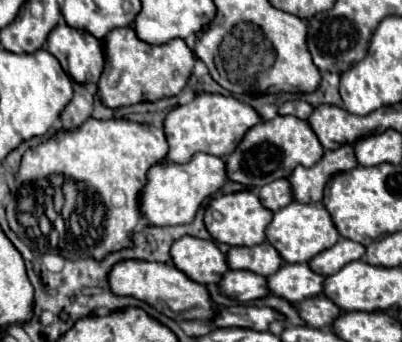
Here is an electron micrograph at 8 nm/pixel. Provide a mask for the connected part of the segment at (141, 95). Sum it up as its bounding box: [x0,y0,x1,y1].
[99,28,195,108]

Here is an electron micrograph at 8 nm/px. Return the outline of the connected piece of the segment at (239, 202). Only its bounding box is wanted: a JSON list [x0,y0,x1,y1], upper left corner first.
[205,190,273,246]

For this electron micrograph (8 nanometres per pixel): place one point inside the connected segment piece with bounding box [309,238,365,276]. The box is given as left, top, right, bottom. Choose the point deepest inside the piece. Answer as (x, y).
(327, 263)

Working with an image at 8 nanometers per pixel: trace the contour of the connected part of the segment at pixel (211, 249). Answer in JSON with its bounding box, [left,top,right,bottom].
[173,238,231,284]

